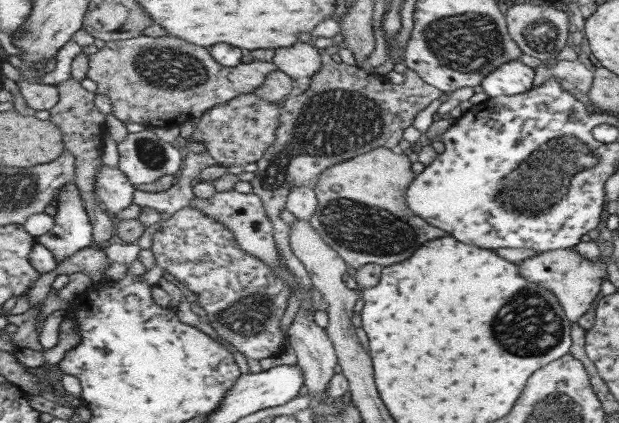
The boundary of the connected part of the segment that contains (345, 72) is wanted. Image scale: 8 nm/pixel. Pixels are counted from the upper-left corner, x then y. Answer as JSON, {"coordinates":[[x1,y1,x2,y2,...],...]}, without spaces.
{"coordinates":[[329,47,325,49,322,56,323,68,311,78,309,88,302,93,287,99,282,105,282,123,278,130,278,140,266,152,261,160,257,162,255,176,250,181,253,193,262,198,263,205,266,207,267,215,274,224,275,242,278,243,278,250,286,266,295,272,297,276,298,288,289,296,289,308,283,316,281,330,286,332,292,324,299,306,305,298,307,292,313,288,313,279,311,273,307,271,306,265,295,255,291,244,292,226,285,224,281,218,281,212,287,210,286,205,291,195,292,189,296,187,311,187,319,183,319,178,331,166,341,164,345,160,354,159,355,156,361,156,375,150,379,147,387,147,397,150,397,144,403,140,405,128,409,128,417,114,421,114,427,105,435,99,438,99,443,92,427,84,413,69,405,72,406,79,401,84,393,84,387,81,383,76,369,73,369,71,356,65,342,63,336,58,338,47]]}

